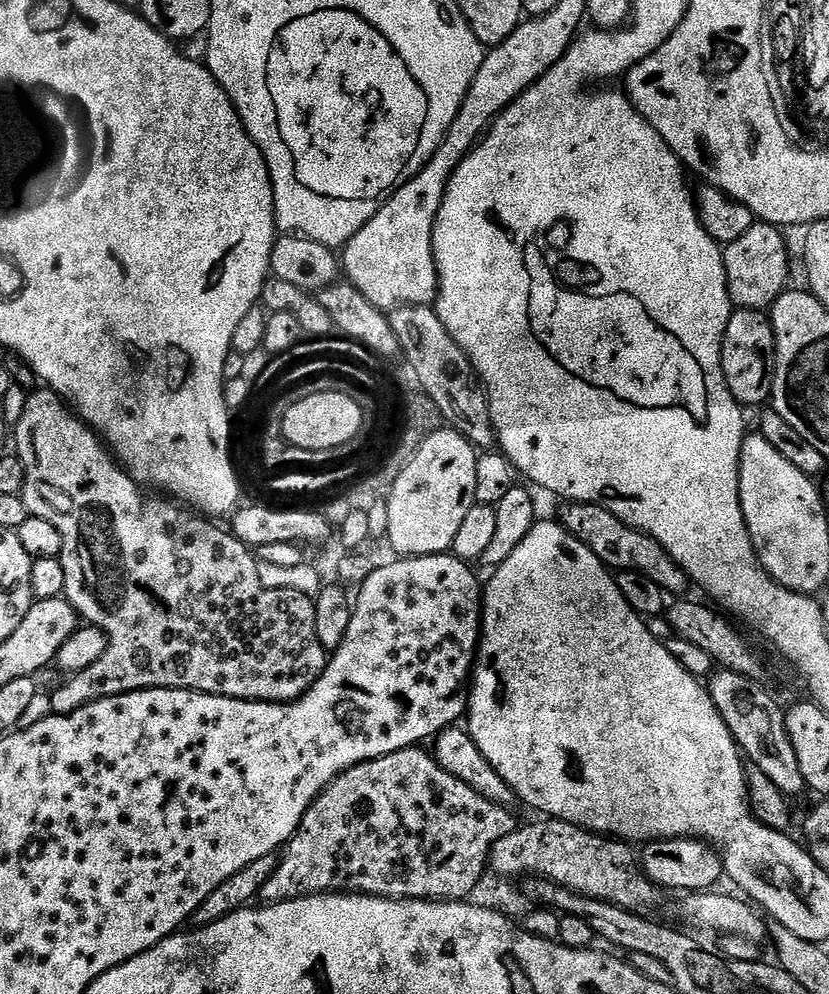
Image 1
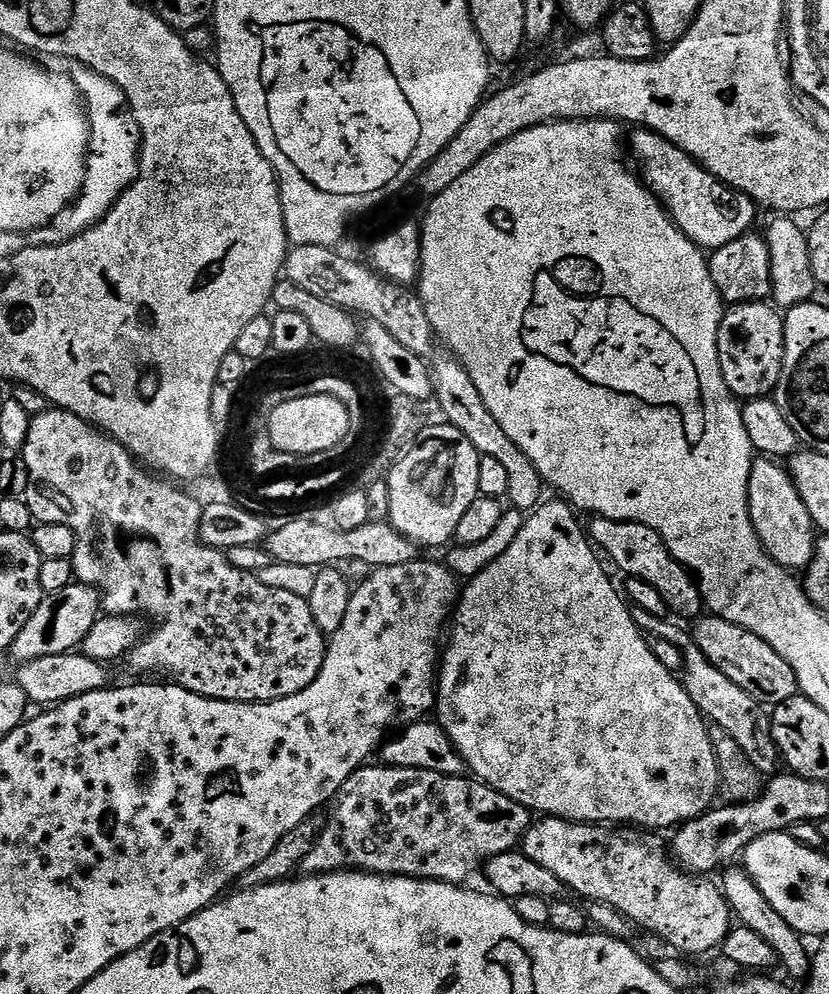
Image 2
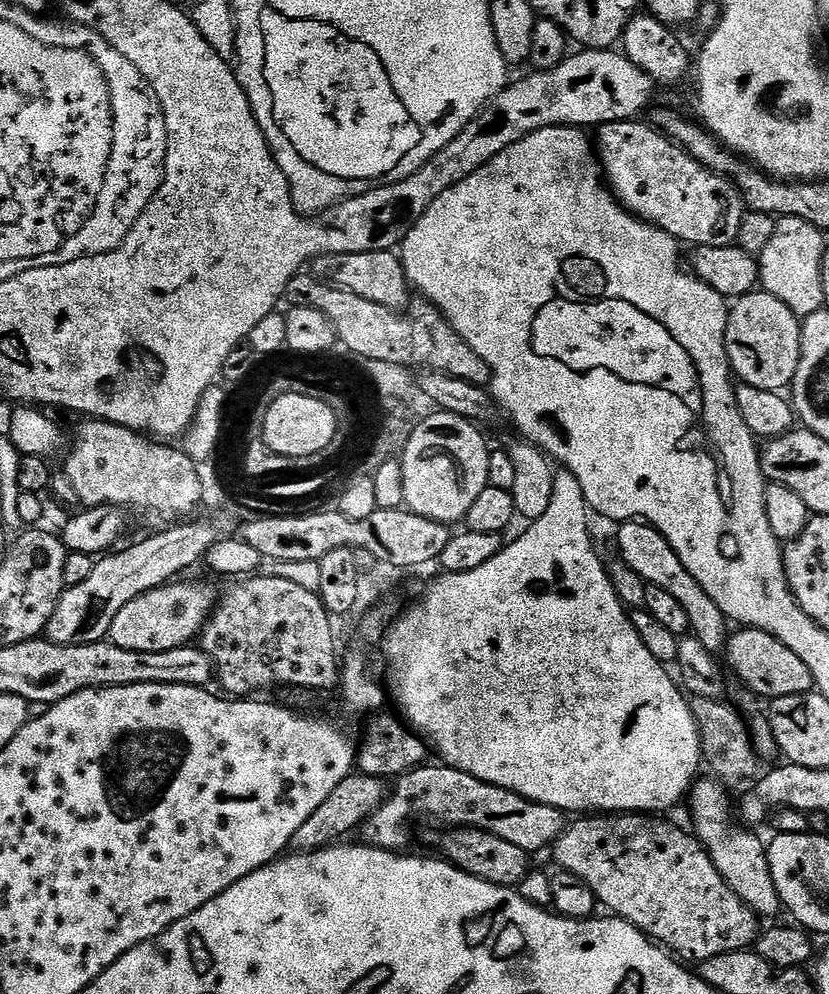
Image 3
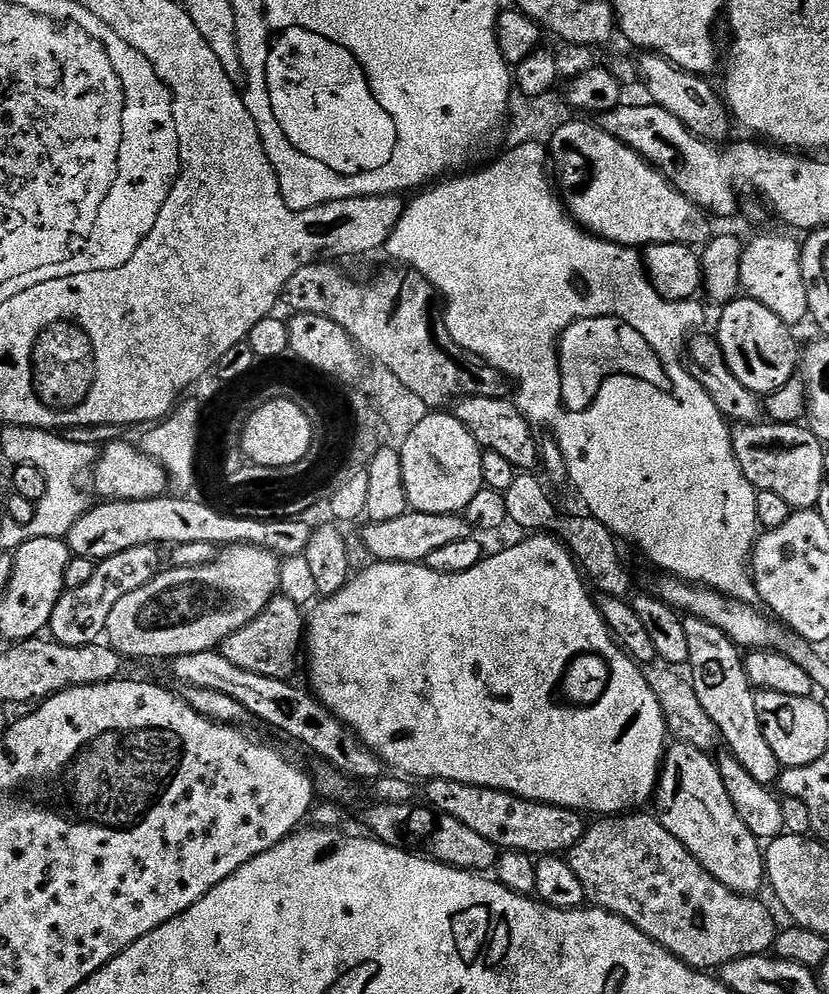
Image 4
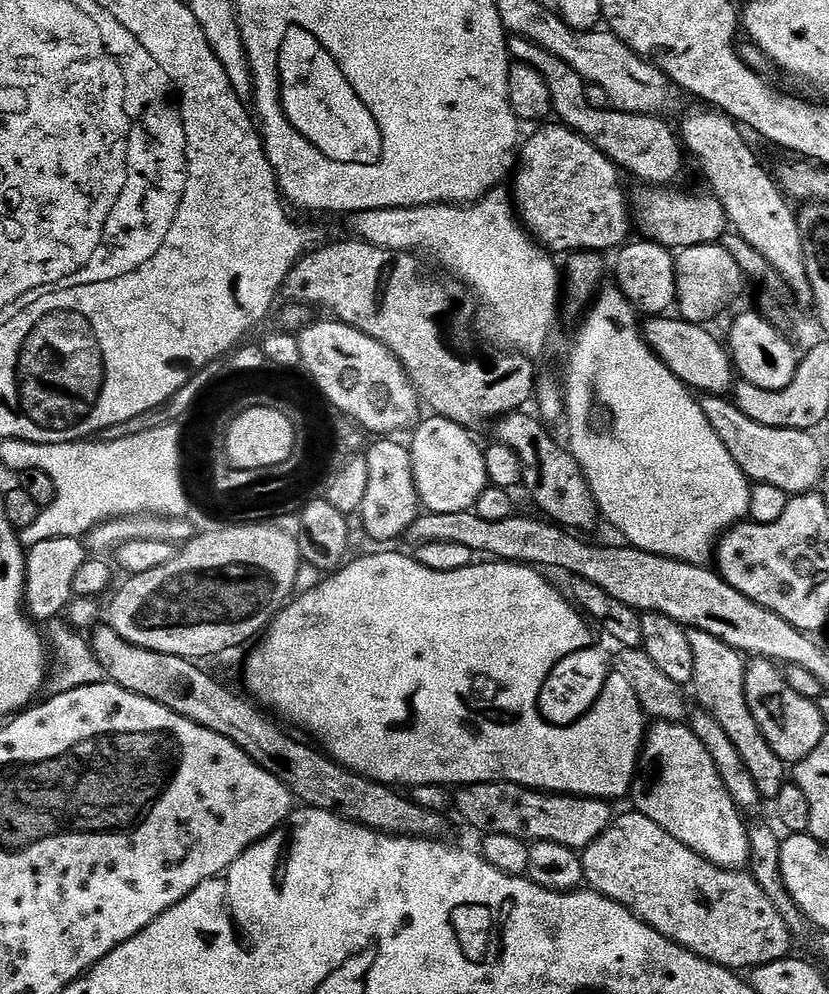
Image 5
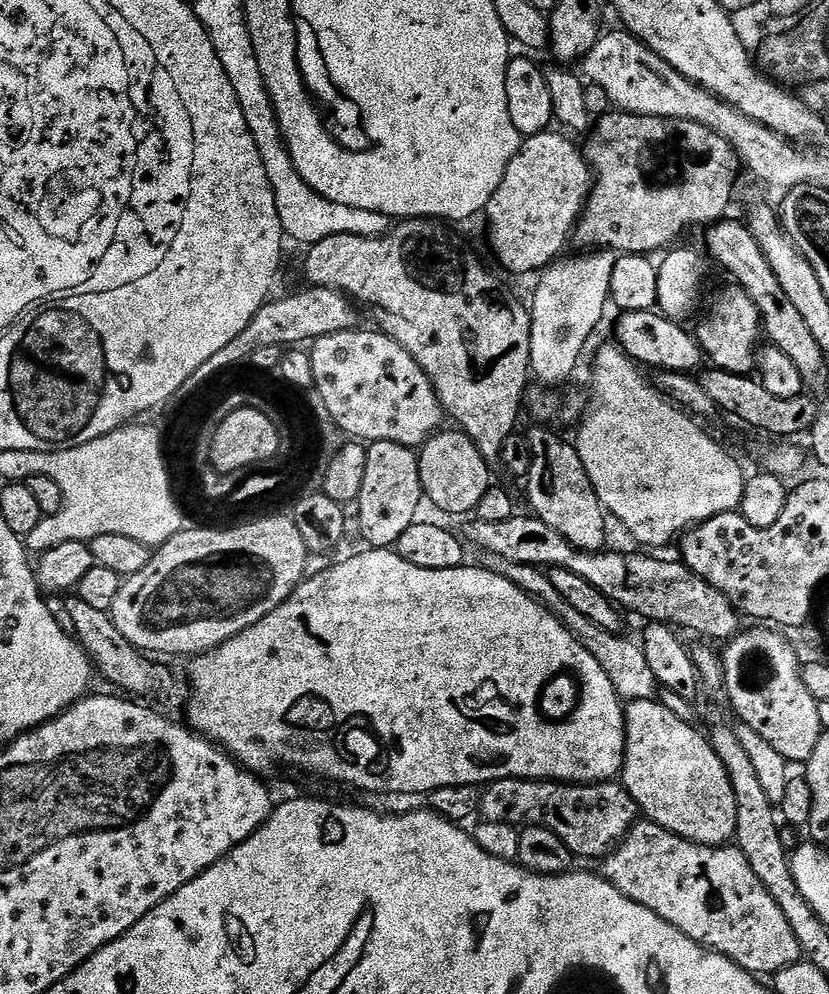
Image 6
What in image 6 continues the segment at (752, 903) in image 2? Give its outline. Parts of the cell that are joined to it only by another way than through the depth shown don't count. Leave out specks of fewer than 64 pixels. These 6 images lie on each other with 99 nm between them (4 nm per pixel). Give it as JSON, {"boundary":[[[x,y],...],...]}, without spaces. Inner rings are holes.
{"boundary":[[[656,698],[631,701],[625,707],[624,721],[626,750],[622,783],[640,807],[641,813],[651,823],[695,844],[708,844],[712,848],[727,845],[736,834],[734,790],[730,786],[726,766],[722,766],[722,758],[714,754],[707,735],[699,732],[699,727],[682,722],[678,714],[670,714],[670,710],[666,710],[666,706],[662,706]]]}

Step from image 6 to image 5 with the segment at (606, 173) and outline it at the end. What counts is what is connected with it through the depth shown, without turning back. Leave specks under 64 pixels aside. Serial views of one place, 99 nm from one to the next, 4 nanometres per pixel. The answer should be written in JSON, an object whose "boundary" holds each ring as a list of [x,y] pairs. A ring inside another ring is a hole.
{"boundary":[[[652,190],[640,196],[640,220],[638,216],[638,232],[643,239],[652,240],[669,250],[681,250],[688,247],[702,246],[703,244],[719,244],[725,233],[729,231],[728,215],[715,196],[695,196],[688,192],[670,192],[674,190]]]}

